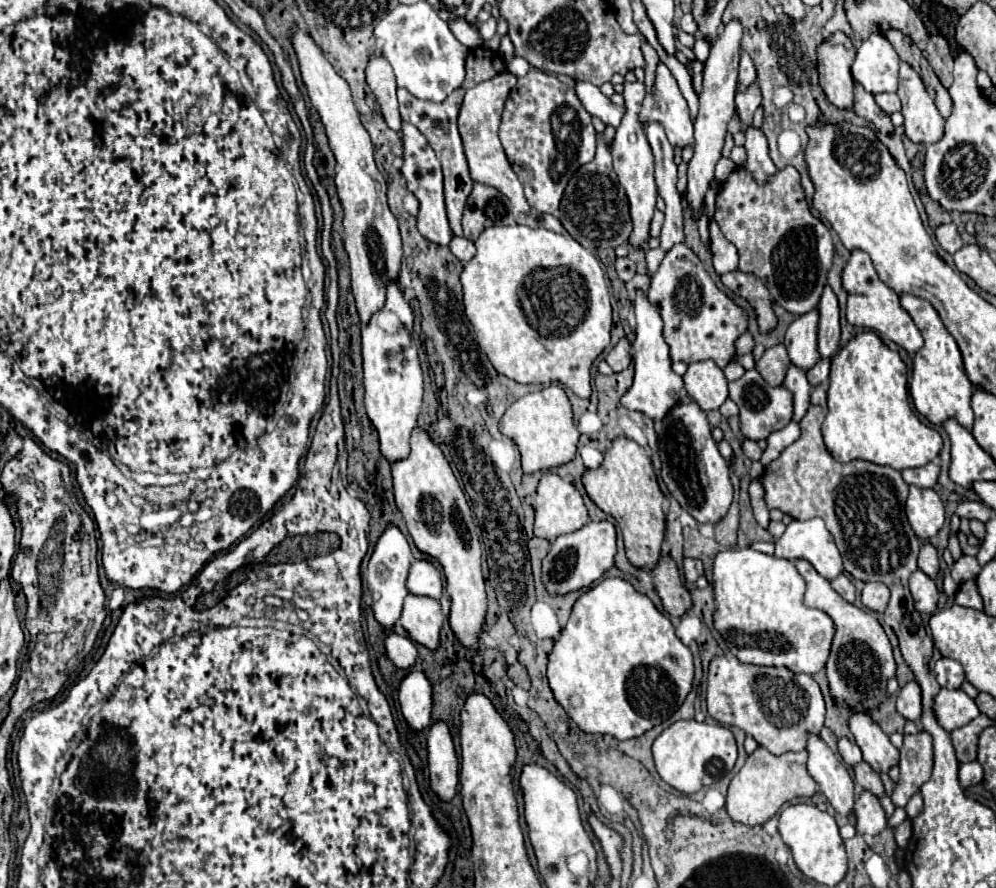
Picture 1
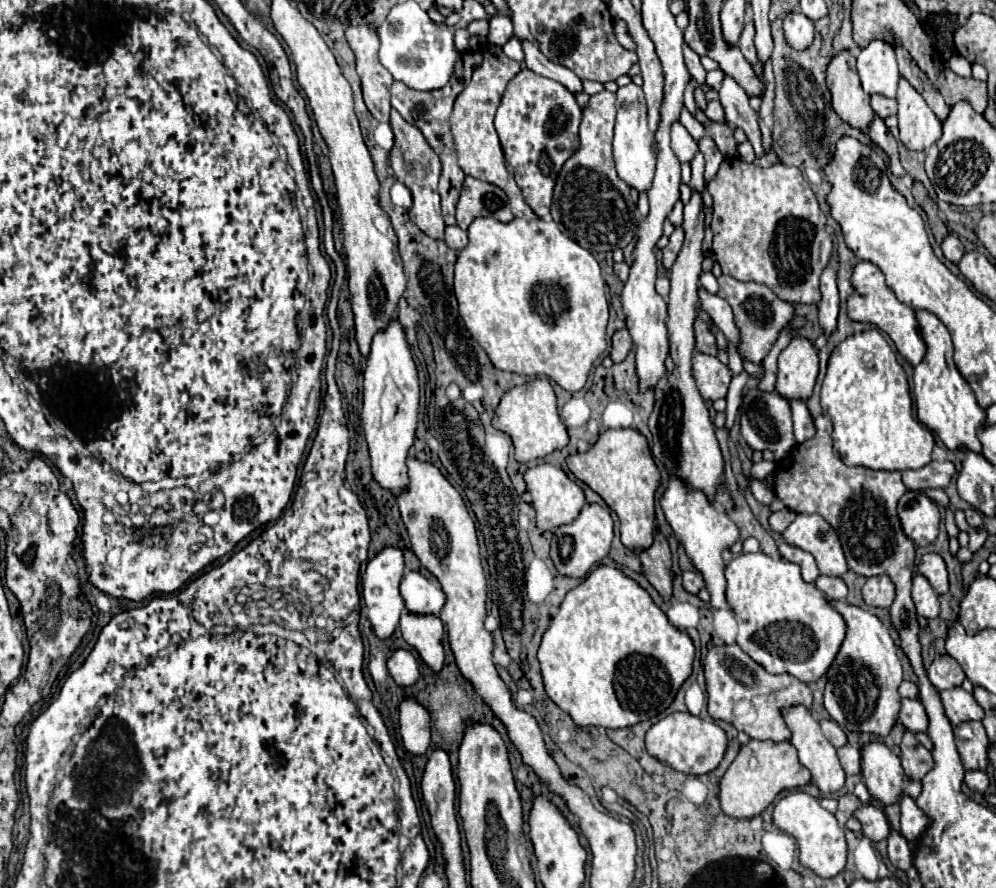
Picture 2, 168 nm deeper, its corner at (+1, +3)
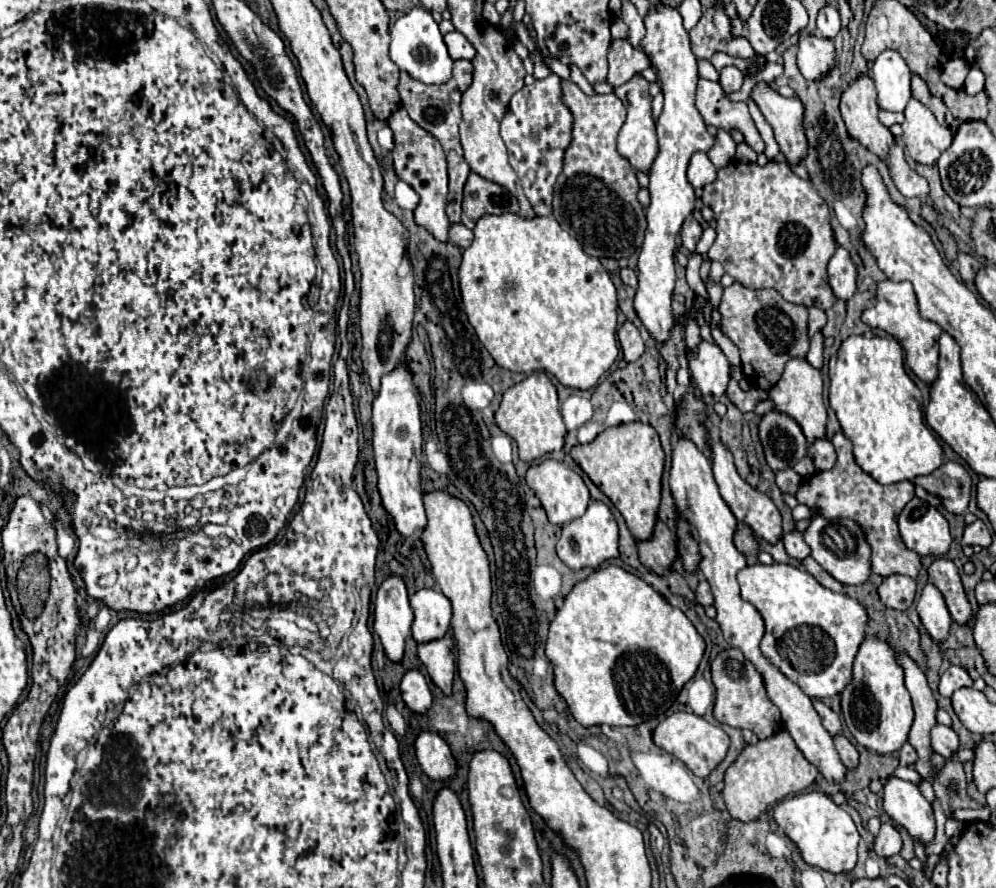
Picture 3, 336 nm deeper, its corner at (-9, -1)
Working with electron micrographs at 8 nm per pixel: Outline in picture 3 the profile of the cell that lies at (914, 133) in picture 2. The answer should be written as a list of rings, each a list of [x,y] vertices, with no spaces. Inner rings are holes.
[[[912,98],[904,110],[904,142],[906,150],[918,164],[934,164],[944,150],[952,144],[952,132],[946,126],[940,126],[936,116],[916,98]]]

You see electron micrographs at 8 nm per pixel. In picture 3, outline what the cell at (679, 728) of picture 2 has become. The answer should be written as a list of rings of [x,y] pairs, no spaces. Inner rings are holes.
[[[674,712],[672,716],[664,718],[652,732],[652,740],[668,754],[682,760],[694,776],[708,776],[720,764],[720,760],[724,760],[728,752],[726,732],[720,726],[706,722],[702,716],[696,716],[690,712]]]

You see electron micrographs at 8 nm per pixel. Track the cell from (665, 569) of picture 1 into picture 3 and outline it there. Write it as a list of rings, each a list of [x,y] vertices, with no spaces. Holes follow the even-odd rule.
[[[658,520],[654,526],[654,534],[648,540],[638,542],[638,558],[642,566],[654,570],[656,574],[664,574],[670,570],[670,564],[676,560],[676,540],[672,530]]]

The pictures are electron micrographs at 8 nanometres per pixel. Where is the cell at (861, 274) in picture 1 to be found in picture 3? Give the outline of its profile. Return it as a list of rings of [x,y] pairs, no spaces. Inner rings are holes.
[[[892,280],[880,282],[874,306],[868,310],[865,309],[861,319],[872,328],[880,328],[880,330],[888,332],[890,336],[894,336],[900,342],[900,346],[906,352],[906,364],[922,382],[932,384],[938,378],[938,338],[942,334],[942,328],[920,316],[912,284],[892,282]]]

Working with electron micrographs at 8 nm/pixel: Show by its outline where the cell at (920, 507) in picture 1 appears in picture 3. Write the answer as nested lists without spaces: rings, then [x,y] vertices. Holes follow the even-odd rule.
[[[912,498],[898,516],[898,528],[906,548],[918,556],[944,556],[952,544],[946,518],[926,500]]]

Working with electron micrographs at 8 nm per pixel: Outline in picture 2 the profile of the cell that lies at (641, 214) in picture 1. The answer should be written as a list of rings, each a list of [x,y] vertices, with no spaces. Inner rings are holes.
[[[630,82],[628,86],[618,88],[618,116],[616,116],[616,128],[614,128],[614,162],[618,176],[638,192],[648,192],[650,184],[654,180],[654,168],[656,168],[656,156],[654,156],[654,138],[650,136],[648,124],[646,124],[646,100],[640,86]]]

